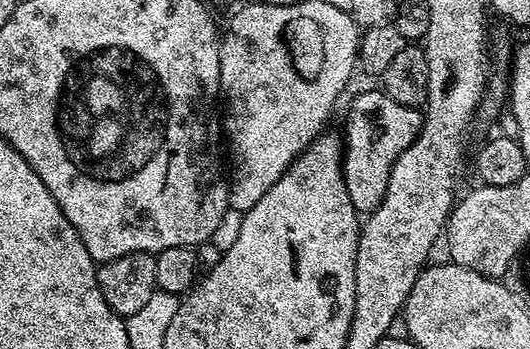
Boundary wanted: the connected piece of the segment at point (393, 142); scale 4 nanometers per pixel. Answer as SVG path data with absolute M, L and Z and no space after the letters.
M377 89L369 90L354 100L353 118L357 123L350 128L349 142L347 138L343 150L344 186L353 209L368 216L384 200L393 166L420 134L423 114L420 109L395 104L395 100Z

